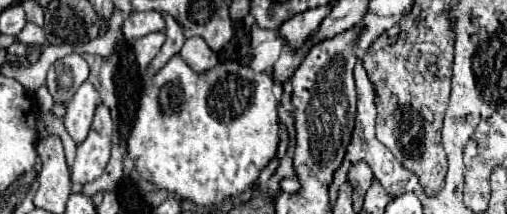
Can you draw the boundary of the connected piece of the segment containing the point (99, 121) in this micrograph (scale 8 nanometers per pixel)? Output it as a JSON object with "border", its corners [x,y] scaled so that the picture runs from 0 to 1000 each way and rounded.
{"border":[[[197,486],[185,533],[178,626],[170,636],[166,664],[150,682],[150,738],[142,766],[146,860],[181,850],[205,804],[209,757],[217,738],[217,645],[221,645],[217,514],[205,486]]]}

